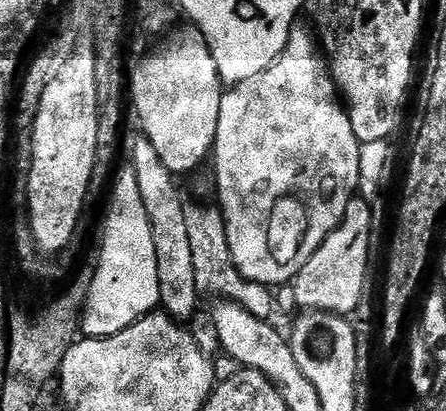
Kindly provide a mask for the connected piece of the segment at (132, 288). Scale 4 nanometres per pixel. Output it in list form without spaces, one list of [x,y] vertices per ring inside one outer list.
[[[132,166],[118,170],[115,179],[118,179],[117,188],[112,188],[109,203],[109,216],[105,219],[105,232],[101,235],[99,248],[98,271],[95,279],[89,283],[89,295],[85,299],[85,306],[81,313],[79,328],[82,336],[90,339],[111,337],[115,333],[123,333],[131,325],[138,323],[143,316],[158,310],[161,301],[161,286],[159,285],[159,265],[157,264],[157,250],[153,236],[153,223],[149,220],[147,209],[143,205],[143,197],[139,193],[139,181],[135,177]]]

